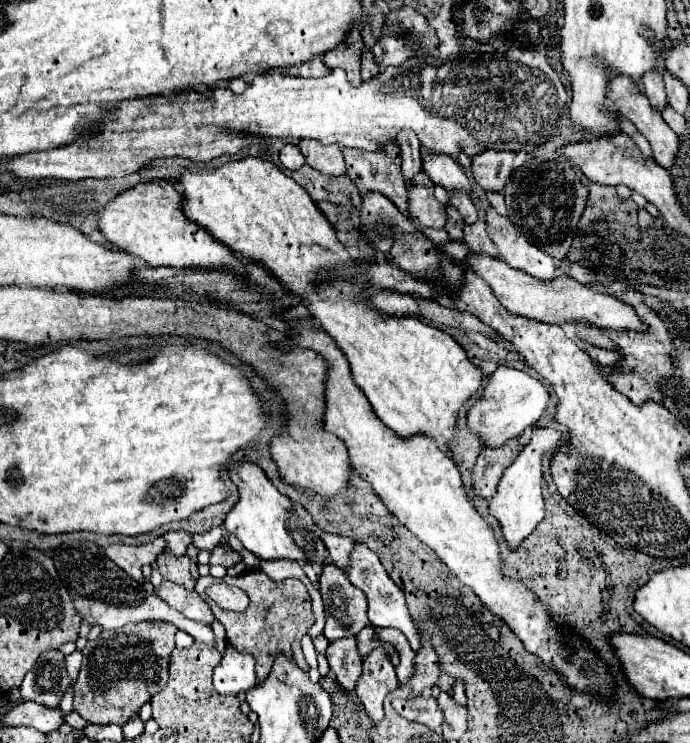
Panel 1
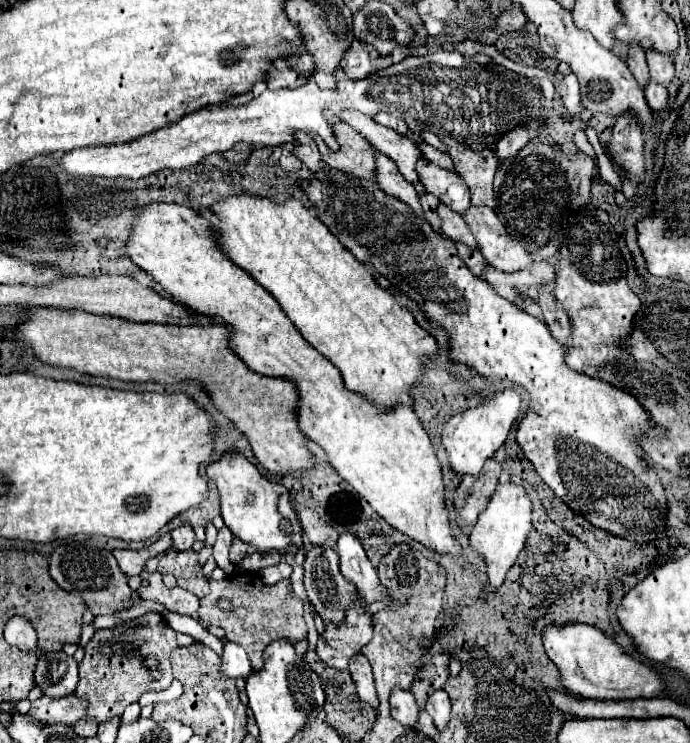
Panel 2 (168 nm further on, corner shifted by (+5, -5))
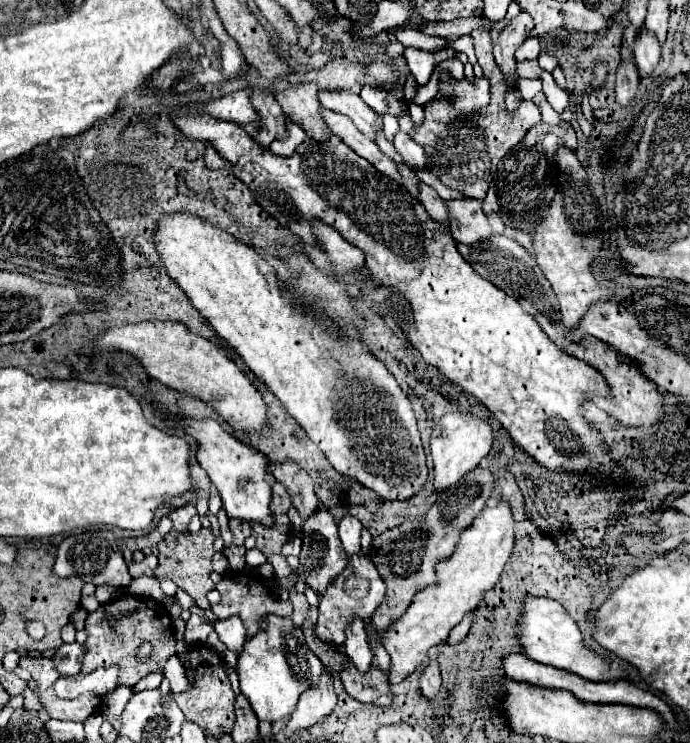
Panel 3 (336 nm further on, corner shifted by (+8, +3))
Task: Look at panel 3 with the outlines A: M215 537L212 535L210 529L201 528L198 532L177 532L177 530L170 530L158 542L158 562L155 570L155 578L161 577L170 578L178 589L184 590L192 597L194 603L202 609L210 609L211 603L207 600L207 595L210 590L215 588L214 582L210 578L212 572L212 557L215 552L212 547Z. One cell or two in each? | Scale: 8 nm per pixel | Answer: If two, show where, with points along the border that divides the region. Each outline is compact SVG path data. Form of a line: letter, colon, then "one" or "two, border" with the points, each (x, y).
A: one

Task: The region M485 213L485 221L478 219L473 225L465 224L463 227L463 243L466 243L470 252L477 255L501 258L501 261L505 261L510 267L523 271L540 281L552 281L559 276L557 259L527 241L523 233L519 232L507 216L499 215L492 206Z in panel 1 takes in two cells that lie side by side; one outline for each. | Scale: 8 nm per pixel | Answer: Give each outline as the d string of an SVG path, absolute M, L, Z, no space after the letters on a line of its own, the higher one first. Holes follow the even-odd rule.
M492 206L485 213L489 237L497 245L501 261L540 281L559 276L557 259L527 241L507 216L499 215Z
M478 219L473 225L465 224L463 227L464 242L470 252L477 255L499 258L497 245L489 237L486 220Z

